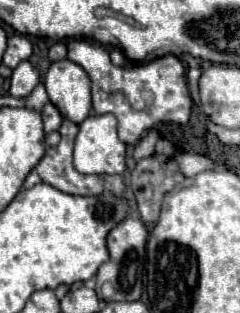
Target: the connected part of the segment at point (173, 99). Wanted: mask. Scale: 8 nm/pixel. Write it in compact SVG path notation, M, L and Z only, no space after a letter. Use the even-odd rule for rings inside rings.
M74 40L68 48L68 58L80 64L92 80L94 112L96 114L114 114L118 118L118 136L124 144L138 144L144 132L154 128L160 122L186 124L190 116L192 98L186 86L186 70L182 62L168 54L154 62L134 64L134 66L114 66L104 46L90 44L86 40Z

